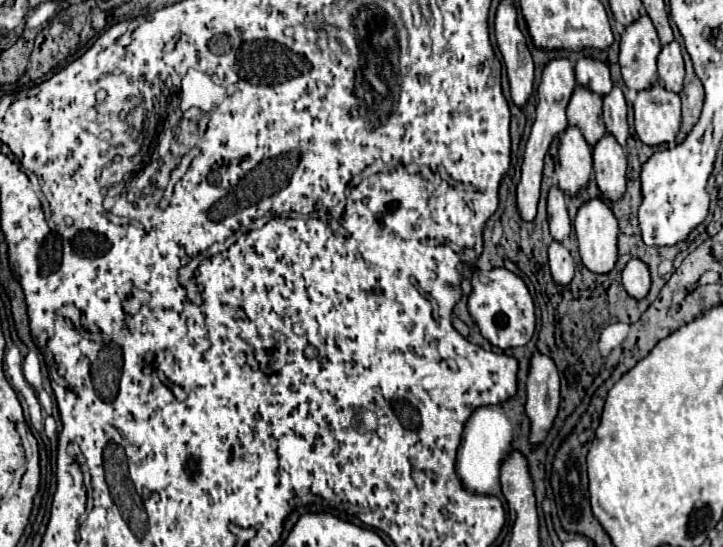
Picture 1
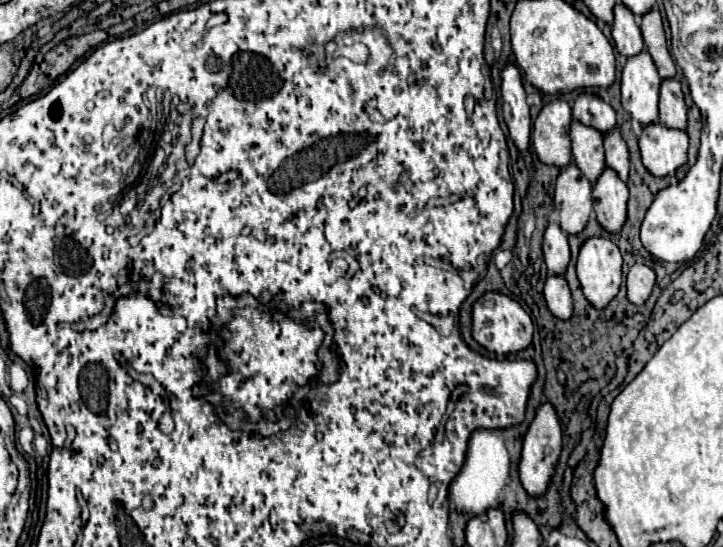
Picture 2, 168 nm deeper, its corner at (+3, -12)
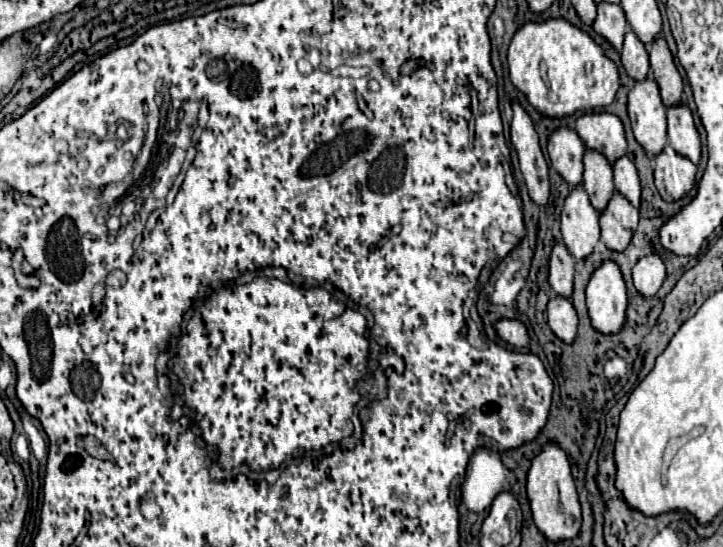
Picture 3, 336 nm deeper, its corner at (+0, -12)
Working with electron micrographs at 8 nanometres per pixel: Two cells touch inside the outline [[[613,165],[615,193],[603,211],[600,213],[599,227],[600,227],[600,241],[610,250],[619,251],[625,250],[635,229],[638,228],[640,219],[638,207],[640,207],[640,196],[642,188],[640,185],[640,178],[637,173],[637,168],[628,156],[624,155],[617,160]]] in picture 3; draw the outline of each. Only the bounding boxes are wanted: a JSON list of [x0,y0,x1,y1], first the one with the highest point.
[[612,155,642,207],[600,192,640,250]]

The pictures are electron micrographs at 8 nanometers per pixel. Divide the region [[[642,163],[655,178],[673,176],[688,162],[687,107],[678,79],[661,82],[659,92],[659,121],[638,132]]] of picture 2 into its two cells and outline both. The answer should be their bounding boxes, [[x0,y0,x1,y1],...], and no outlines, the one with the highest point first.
[[659,78,687,131],[638,122,688,178]]

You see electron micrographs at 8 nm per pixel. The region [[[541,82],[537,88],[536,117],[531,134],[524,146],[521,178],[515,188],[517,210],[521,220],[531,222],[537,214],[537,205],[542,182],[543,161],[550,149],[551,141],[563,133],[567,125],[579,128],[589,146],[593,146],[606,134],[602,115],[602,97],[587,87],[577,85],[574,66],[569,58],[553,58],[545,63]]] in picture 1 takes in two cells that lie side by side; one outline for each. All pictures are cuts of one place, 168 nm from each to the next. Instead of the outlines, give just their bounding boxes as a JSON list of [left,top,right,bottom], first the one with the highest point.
[[515,58,577,222],[566,85,606,146]]

